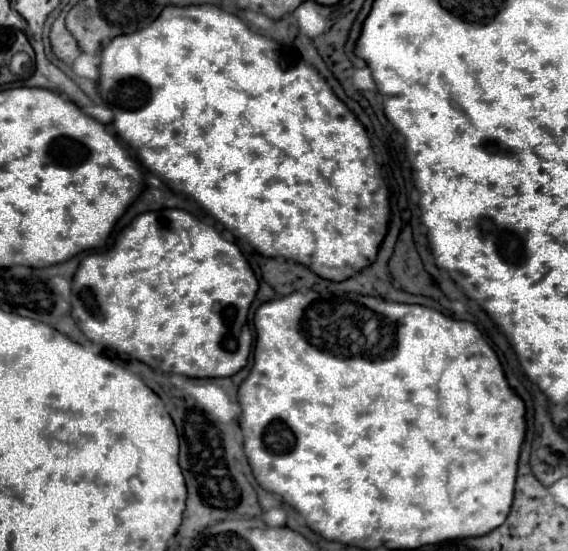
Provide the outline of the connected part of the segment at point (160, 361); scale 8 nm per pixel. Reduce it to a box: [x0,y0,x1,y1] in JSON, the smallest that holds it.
[71,209,259,379]

